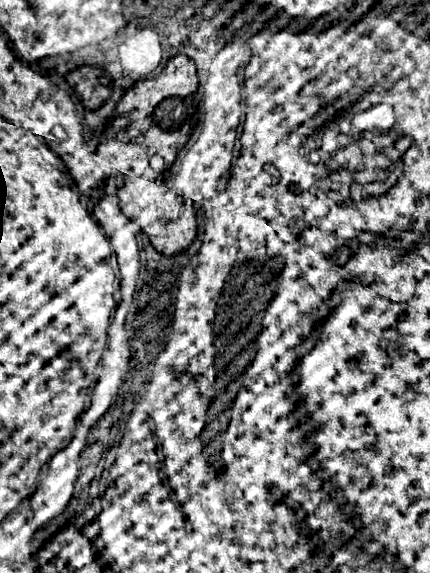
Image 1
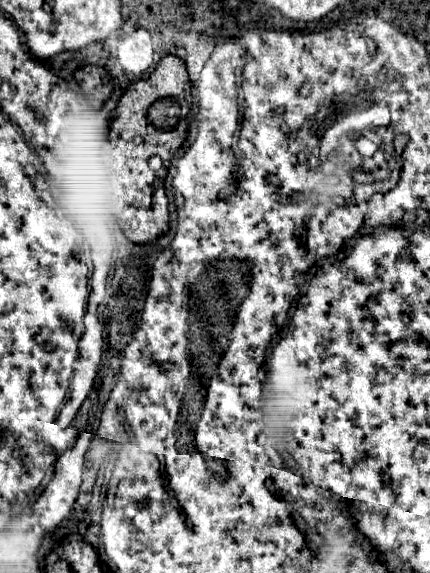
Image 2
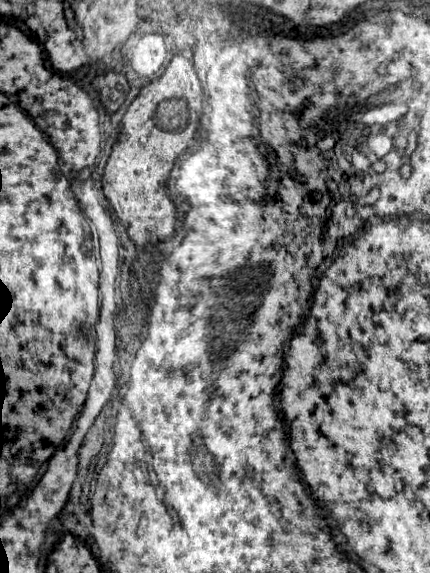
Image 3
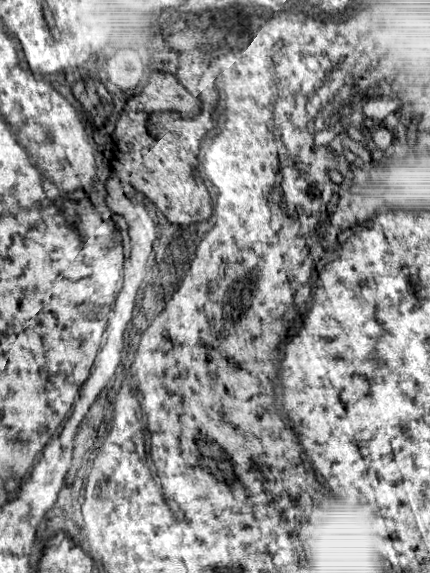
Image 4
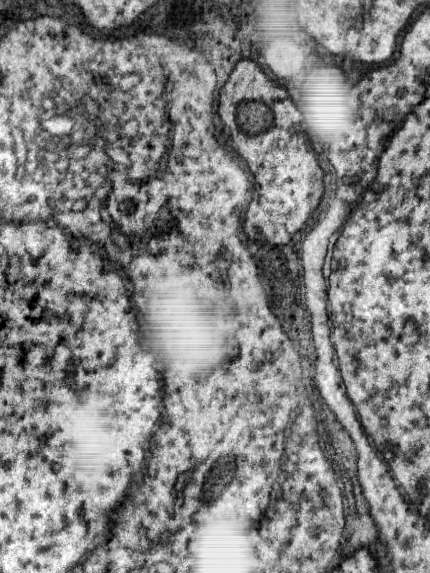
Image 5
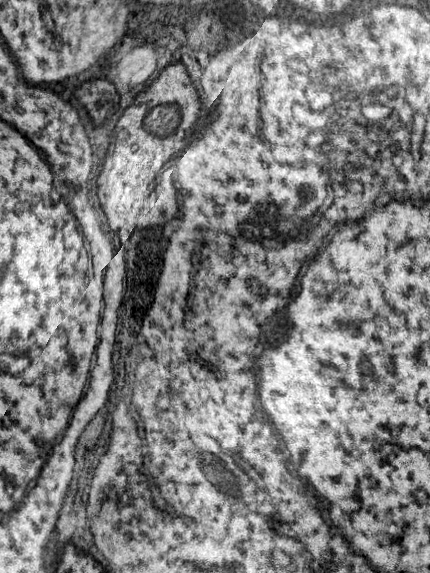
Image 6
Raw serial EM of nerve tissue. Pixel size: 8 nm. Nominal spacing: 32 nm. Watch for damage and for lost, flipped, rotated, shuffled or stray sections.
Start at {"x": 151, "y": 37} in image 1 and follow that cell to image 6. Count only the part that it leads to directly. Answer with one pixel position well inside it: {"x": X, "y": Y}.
{"x": 137, "y": 66}

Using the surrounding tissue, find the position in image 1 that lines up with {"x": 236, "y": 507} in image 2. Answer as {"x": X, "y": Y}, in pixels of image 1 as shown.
{"x": 236, "y": 509}

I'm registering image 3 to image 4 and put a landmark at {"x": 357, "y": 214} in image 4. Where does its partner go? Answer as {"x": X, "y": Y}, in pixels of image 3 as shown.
{"x": 350, "y": 222}

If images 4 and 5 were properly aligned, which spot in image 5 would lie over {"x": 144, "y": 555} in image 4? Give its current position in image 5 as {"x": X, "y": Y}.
{"x": 283, "y": 566}

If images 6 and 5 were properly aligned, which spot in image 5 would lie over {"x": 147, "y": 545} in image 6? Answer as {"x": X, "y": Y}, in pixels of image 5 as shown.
{"x": 283, "y": 555}

